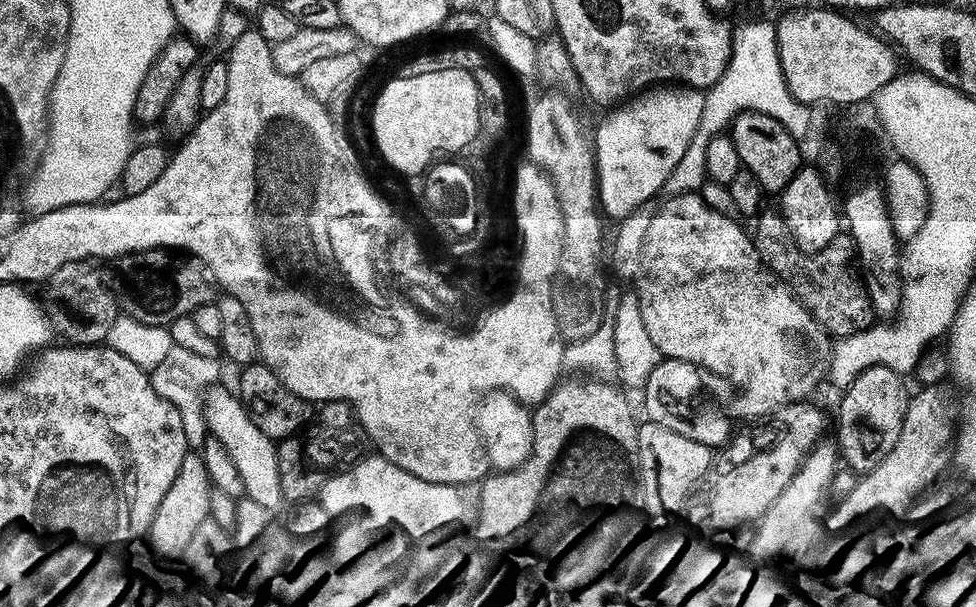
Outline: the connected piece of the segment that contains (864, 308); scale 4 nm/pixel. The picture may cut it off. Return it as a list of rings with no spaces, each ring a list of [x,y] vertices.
[[[779,211],[761,212],[755,224],[754,243],[758,254],[779,280],[784,280],[789,288],[798,293],[809,314],[819,322],[829,337],[852,336],[855,332],[864,332],[873,327],[872,301],[868,299],[868,289],[854,259],[851,235],[837,236],[832,247],[824,248],[821,252],[805,252],[790,234],[790,226]]]

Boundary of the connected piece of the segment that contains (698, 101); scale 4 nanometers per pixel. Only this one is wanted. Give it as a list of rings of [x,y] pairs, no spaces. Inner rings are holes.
[[[653,86],[621,103],[619,106],[613,107],[612,112],[600,125],[596,128],[596,140],[594,136],[594,151],[596,153],[596,178],[598,181],[598,199],[605,213],[613,212],[617,218],[625,218],[631,216],[636,209],[647,205],[659,188],[663,189],[667,185],[668,177],[671,175],[675,167],[678,166],[679,160],[686,154],[687,148],[691,144],[697,130],[699,130],[699,120],[703,116],[703,104],[705,93],[699,88],[690,88],[687,86]]]

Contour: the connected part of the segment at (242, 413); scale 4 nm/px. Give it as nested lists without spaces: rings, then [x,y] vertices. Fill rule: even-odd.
[[[217,387],[209,391],[204,402],[204,418],[207,421],[207,431],[215,439],[226,446],[226,454],[234,458],[234,466],[238,466],[238,474],[242,474],[244,496],[254,502],[262,502],[262,506],[276,510],[282,504],[280,483],[278,482],[276,444],[250,418],[250,414],[240,403],[239,395],[227,392]]]

